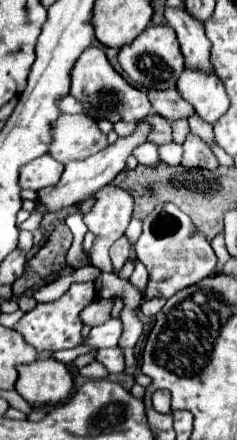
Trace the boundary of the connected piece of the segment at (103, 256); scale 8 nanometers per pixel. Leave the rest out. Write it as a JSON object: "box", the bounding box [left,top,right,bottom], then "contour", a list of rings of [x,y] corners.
{"box":[83,184,133,272],"contour":[[[107,184],[95,194],[97,202],[89,214],[83,216],[87,228],[97,236],[95,246],[91,250],[91,264],[97,266],[101,272],[115,272],[109,248],[111,244],[121,238],[129,226],[133,198],[129,192]]]}

